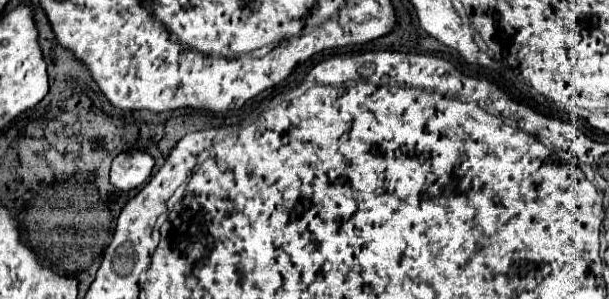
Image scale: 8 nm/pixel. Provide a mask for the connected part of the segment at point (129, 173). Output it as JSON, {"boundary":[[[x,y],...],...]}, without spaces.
{"boundary":[[[125,151],[119,153],[111,163],[111,185],[123,191],[141,187],[155,167],[155,159],[147,151]]]}

